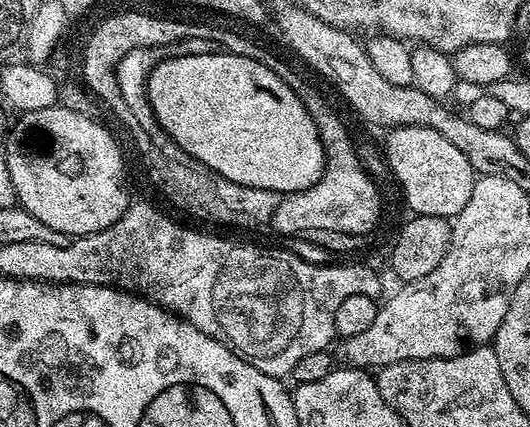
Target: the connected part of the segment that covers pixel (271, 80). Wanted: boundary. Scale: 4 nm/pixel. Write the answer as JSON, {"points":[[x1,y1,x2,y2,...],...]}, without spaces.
{"points":[[242,53,242,55,225,54,175,57,171,60,165,60,154,67,148,77,148,97,160,130,165,131,178,144,180,150,186,156,189,154,191,158,198,159,198,164,201,167,210,167,215,173,227,177,227,181,235,181,244,187,267,189,274,193,292,193,315,185,315,181,319,181,319,177,325,168,325,150,321,144,319,133,315,129,315,121,311,117,311,113,307,113,303,101,299,101,297,94,267,65,263,65,257,60,252,60,248,53]]}

